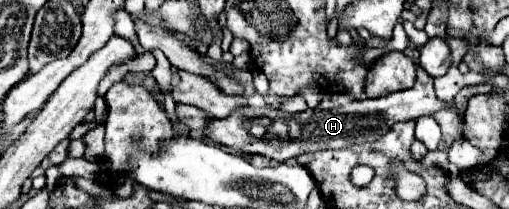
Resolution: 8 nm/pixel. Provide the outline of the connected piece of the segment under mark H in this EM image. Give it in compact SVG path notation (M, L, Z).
M418 66L416 84L410 90L388 94L374 100L352 100L346 94L324 94L324 100L318 108L308 108L300 114L288 114L274 108L238 108L232 110L226 118L208 118L204 136L214 140L220 146L242 154L258 154L268 160L286 162L306 152L318 152L326 148L344 148L348 144L364 144L382 136L392 124L418 120L422 116L434 116L438 110L454 108L436 98L434 78Z

